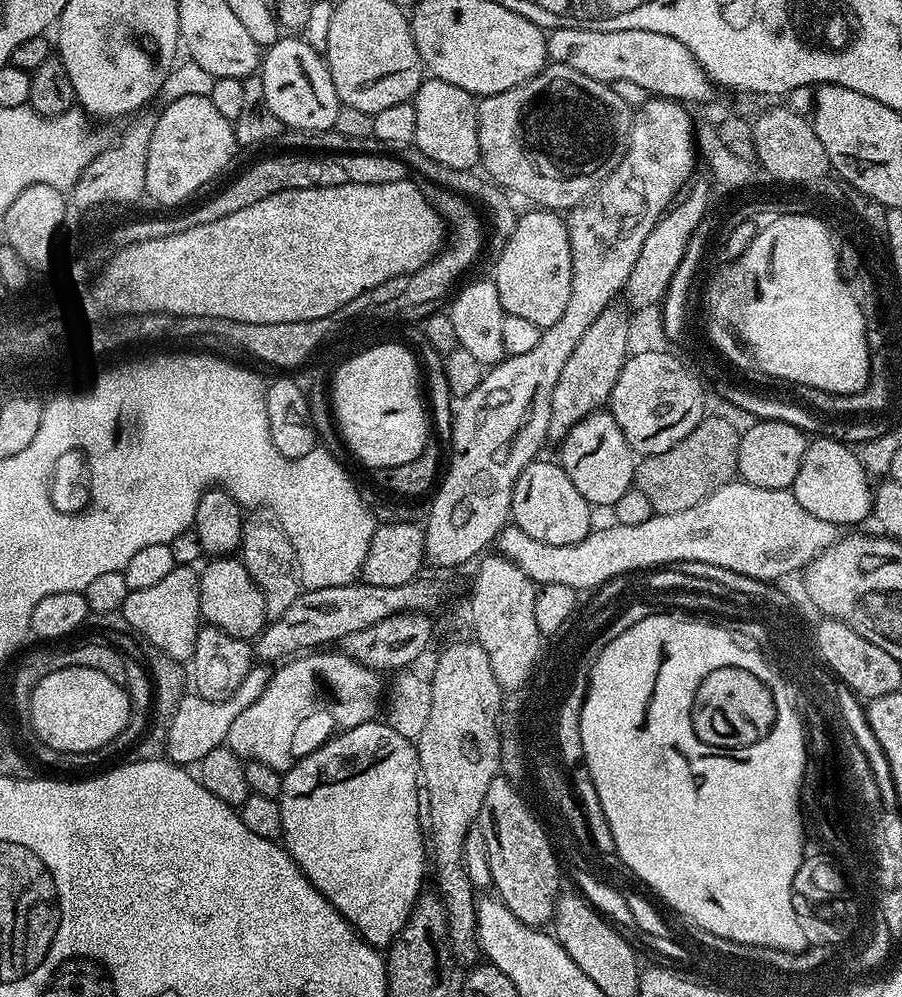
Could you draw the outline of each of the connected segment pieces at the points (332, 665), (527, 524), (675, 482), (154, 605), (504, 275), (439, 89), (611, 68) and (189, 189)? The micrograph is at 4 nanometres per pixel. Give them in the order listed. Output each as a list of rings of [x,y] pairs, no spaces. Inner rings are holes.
[[[313,650],[281,663],[262,698],[234,718],[228,749],[245,762],[266,762],[283,774],[333,736],[371,721],[382,704],[381,677],[348,655],[332,651],[336,650]]]
[[[537,458],[518,474],[512,491],[511,523],[520,527],[532,538],[550,546],[570,546],[580,543],[594,528],[593,505],[578,494],[574,482],[555,459]]]
[[[705,415],[682,442],[662,450],[662,454],[643,457],[636,465],[634,486],[646,494],[653,513],[675,514],[696,506],[737,475],[738,442],[741,429],[735,428],[724,416]]]
[[[179,567],[170,570],[167,578],[162,578],[155,586],[147,590],[134,590],[129,592],[122,609],[122,620],[125,625],[129,624],[144,644],[152,644],[162,654],[181,662],[191,661],[196,653],[196,640],[200,636],[202,617],[200,614],[200,577],[195,567]]]
[[[525,211],[505,249],[495,257],[494,279],[505,313],[527,318],[541,330],[554,326],[566,311],[572,289],[572,255],[568,225],[555,211]]]
[[[435,78],[421,80],[414,99],[416,143],[423,154],[454,170],[475,169],[480,164],[478,146],[478,100],[462,86],[450,86]]]
[[[553,28],[547,33],[547,37],[548,58],[551,63],[570,66],[570,70],[578,70],[578,74],[586,74],[586,78],[600,80],[603,84],[611,84],[614,80],[635,82],[638,86],[642,86],[645,94],[651,94],[653,97],[677,102],[689,102],[688,100],[690,100],[694,104],[700,104],[703,100],[710,99],[712,91],[714,91],[714,85],[708,79],[708,73],[702,70],[702,66],[694,58],[694,54],[690,50],[686,50],[686,46],[682,46],[682,42],[678,42],[678,38],[670,38],[666,34],[654,34],[654,30],[610,30],[609,32],[603,32],[602,30],[586,30],[585,28]]]
[[[206,96],[178,98],[163,105],[164,113],[156,116],[154,134],[150,138],[150,154],[146,157],[145,193],[153,196],[160,204],[180,204],[188,200],[199,188],[204,188],[238,152],[236,129],[233,121],[222,118],[222,113],[214,107]]]

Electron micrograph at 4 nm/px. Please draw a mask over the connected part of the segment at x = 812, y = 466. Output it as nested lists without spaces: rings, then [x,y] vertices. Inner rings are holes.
[[[816,438],[809,443],[798,478],[794,478],[790,489],[794,498],[798,498],[798,506],[802,506],[802,510],[810,510],[814,518],[841,526],[860,524],[864,519],[867,521],[872,514],[874,488],[859,455],[853,449],[851,452],[840,440],[820,439],[824,438]]]

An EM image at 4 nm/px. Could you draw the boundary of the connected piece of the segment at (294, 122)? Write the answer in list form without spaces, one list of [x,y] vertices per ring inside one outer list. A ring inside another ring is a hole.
[[[288,34],[275,40],[263,53],[258,75],[262,78],[266,106],[274,110],[274,118],[281,120],[285,129],[335,128],[341,103],[334,90],[334,78],[330,78],[328,61],[296,36],[299,35]]]

